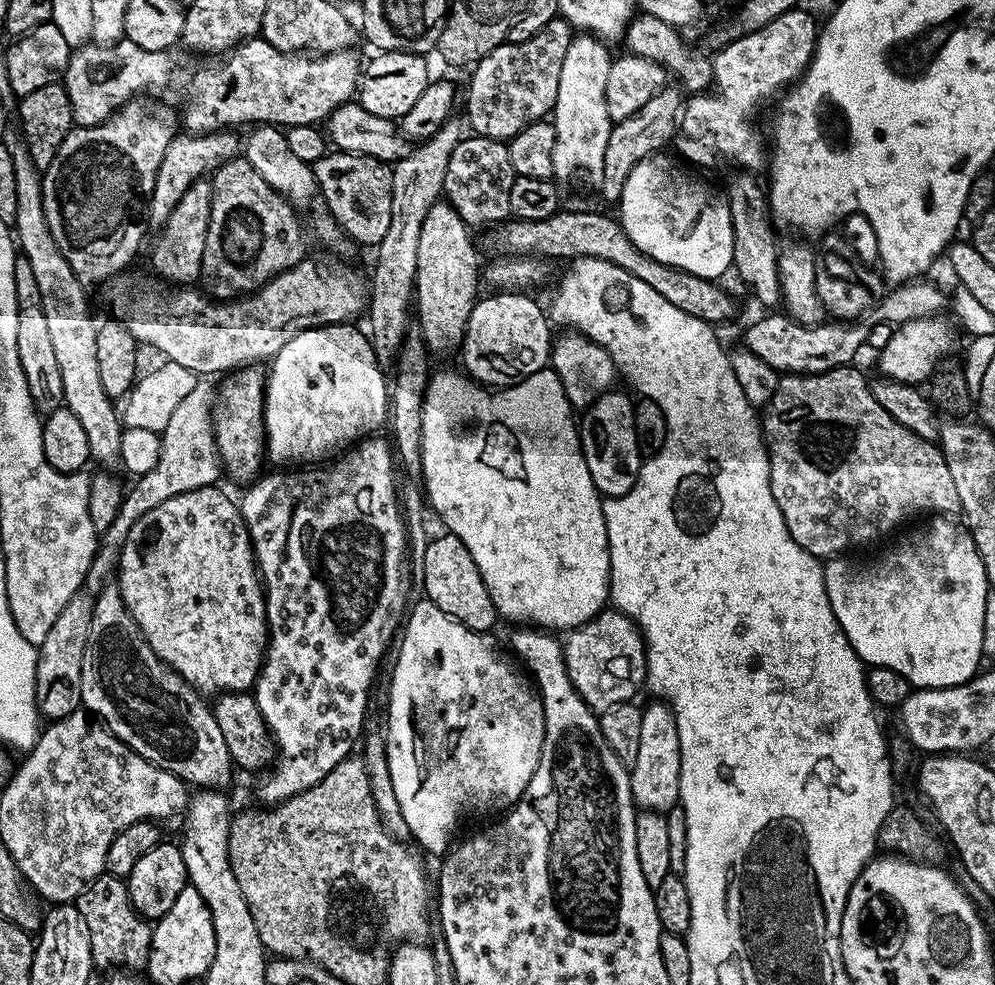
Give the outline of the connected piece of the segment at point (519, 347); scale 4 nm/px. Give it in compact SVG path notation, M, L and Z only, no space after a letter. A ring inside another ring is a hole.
M500 290L495 294L488 294L485 298L477 299L476 305L472 308L472 313L470 314L470 322L466 326L464 331L464 342L462 345L462 353L464 352L464 368L463 371L467 373L471 379L475 380L478 384L483 384L492 390L499 390L502 388L511 388L514 384L519 384L521 380L525 380L530 374L535 372L541 372L550 364L550 353L552 351L552 345L554 343L554 335L552 336L553 329L550 327L550 321L546 315L545 309L543 307L539 308L534 301L531 300L531 295L521 294L516 290Z

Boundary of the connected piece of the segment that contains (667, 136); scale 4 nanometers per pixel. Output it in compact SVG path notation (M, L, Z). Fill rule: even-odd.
M665 86L661 92L654 94L638 114L632 114L630 118L617 121L611 130L610 139L606 144L605 161L603 162L602 182L598 185L603 198L617 203L621 196L622 187L626 178L630 178L630 170L638 166L648 156L654 156L665 151L668 143L677 139L680 131L680 122L684 118L684 106L686 96L679 92L679 87Z

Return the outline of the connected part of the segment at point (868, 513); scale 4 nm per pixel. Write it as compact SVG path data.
M849 366L846 368L835 368L829 372L823 372L822 374L814 374L813 376L794 376L791 374L784 374L780 377L780 385L778 390L770 398L767 407L763 409L762 412L762 431L764 434L764 446L768 449L768 465L770 466L770 490L774 494L774 502L778 502L778 510L782 510L782 518L786 522L786 530L790 530L790 534L794 538L794 542L798 542L798 546L802 546L802 550L806 550L817 558L840 558L845 555L844 552L847 548L860 548L863 544L872 544L875 540L880 540L883 536L888 536L892 531L895 530L899 524L904 524L907 522L911 516L920 516L923 512L932 512L928 514L956 514L960 512L960 499L958 498L958 490L954 487L954 477L950 474L950 466L946 466L946 458L944 453L940 451L939 447L935 443L924 440L919 437L918 434L912 433L906 426L900 425L894 420L878 404L874 398L874 394L869 388L869 381L866 379L864 381L864 376L860 372L855 372L855 367Z

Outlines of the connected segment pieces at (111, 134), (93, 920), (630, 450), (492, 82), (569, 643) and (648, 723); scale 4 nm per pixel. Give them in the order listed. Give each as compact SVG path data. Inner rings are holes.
M133 98L123 104L109 120L102 121L98 126L86 126L85 128L73 127L71 132L66 134L62 146L58 146L58 154L54 154L54 162L43 169L42 172L42 210L46 214L46 226L50 226L50 234L54 234L54 242L58 242L58 250L66 262L70 262L70 270L78 278L78 282L85 286L100 284L111 276L116 276L136 256L140 243L144 240L144 231L150 228L148 223L148 199L152 196L154 182L158 178L158 166L162 166L162 158L166 158L166 146L170 146L172 137L178 132L178 116L171 112L164 104L159 104L152 98Z
M107 874L99 876L82 890L82 894L74 903L78 914L86 918L86 930L90 930L92 963L97 969L147 969L153 925L134 910L127 883L121 877Z
M619 390L605 392L581 416L584 417L578 420L580 448L584 451L590 478L594 478L594 486L604 498L626 494L636 484L642 463L631 398Z
M557 18L546 22L542 30L534 34L534 38L526 38L526 42L499 44L486 58L479 60L471 69L472 81L468 84L468 124L477 136L486 139L507 142L519 134L527 124L535 124L551 113L558 98L558 77L562 74L562 61L566 59L566 50L570 50L570 42L574 29L567 20Z
M605 610L599 612L594 618L590 618L582 626L571 629L567 633L568 637L563 637L564 662L566 670L570 676L570 682L574 690L586 702L586 706L591 712L597 714L610 710L610 706L626 704L637 699L640 688L645 687L648 679L648 653L644 647L644 635L640 628L625 614L615 610Z
M663 702L644 704L642 734L638 745L638 762L630 770L630 790L637 809L646 812L668 813L680 803L680 775L682 754L678 742L678 722L672 709Z

